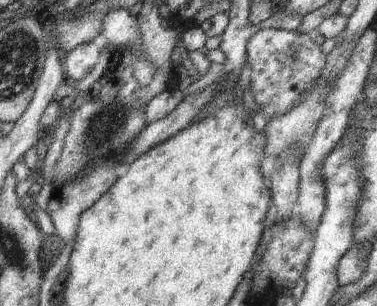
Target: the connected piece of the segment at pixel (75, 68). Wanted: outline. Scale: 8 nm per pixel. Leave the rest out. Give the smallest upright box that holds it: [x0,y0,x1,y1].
[63,42,100,81]

